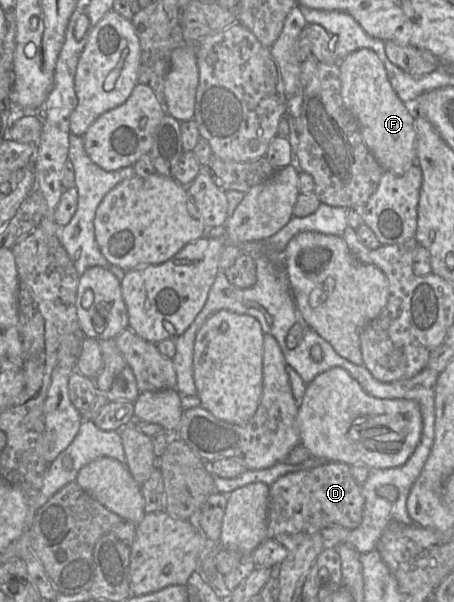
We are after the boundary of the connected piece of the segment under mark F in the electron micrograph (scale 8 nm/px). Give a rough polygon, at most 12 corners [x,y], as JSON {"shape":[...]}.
{"shape":[[371,49],[339,60],[343,104],[385,171],[416,162],[415,112]]}

